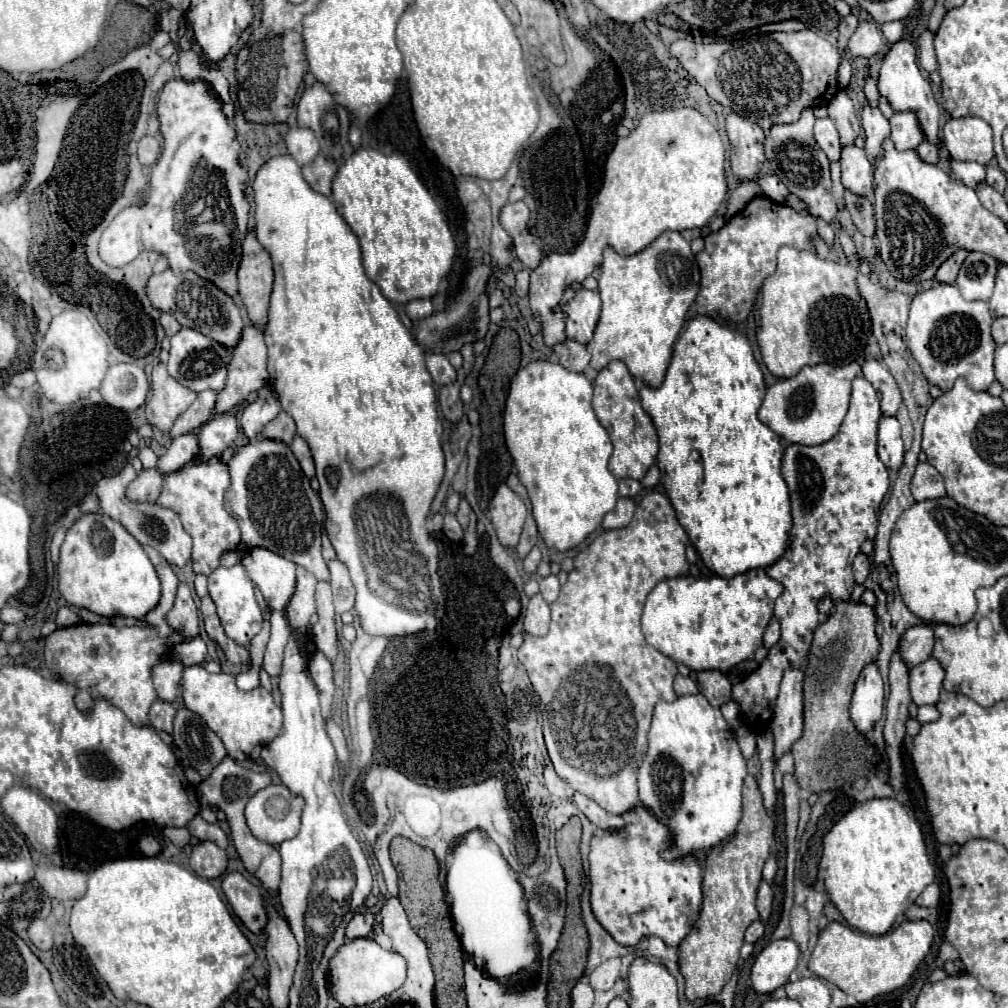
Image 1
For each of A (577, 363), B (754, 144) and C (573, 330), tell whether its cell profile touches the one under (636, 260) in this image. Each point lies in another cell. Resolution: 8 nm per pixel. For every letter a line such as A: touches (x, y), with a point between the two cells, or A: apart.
A: touches (590, 355)
B: apart
C: touches (599, 316)

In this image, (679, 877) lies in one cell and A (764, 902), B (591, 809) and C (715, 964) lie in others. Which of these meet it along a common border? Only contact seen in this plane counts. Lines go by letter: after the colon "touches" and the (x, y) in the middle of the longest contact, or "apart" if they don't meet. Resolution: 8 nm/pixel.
A: apart
B: touches (613, 830)
C: touches (700, 906)

